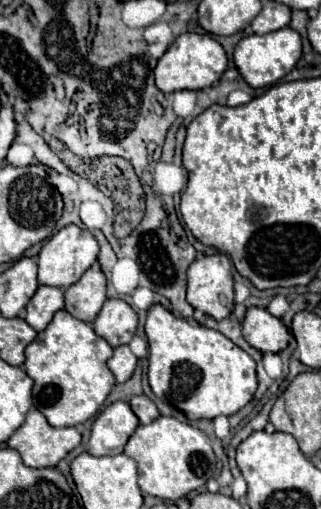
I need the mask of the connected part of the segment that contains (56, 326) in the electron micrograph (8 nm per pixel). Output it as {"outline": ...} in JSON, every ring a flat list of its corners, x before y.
{"outline":[[60,310,54,314,52,322,48,324,46,330,42,330,36,340,32,340,32,344,28,344,26,348,26,374,34,380,34,388,32,388,32,396,34,396,34,408,40,410,48,424,52,426,76,426,82,424,86,420,90,420,100,406,104,404,106,396,110,394,112,386,114,386,114,376,106,366,106,360,112,356,112,348,110,344,96,336,92,330,92,324,76,320,74,316,70,316,66,310]]}

